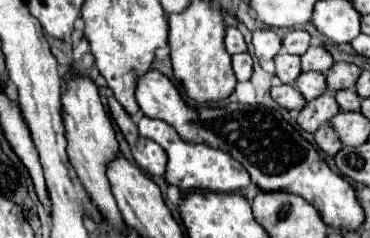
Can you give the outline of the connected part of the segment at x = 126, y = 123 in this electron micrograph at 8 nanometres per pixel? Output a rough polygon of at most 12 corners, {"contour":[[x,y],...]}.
{"contour":[[111,96],[109,112],[123,132],[129,146],[135,144],[139,132],[133,118]]}

